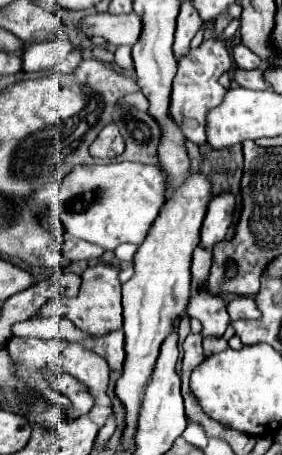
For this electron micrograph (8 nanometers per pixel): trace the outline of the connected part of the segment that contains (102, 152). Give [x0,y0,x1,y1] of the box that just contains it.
[90,124,124,158]

